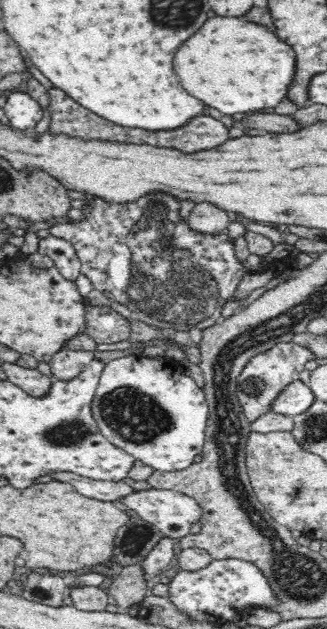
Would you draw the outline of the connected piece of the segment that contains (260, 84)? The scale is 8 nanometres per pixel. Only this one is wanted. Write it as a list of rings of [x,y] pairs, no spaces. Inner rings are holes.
[[[214,16],[208,18],[202,30],[198,30],[194,36],[190,36],[188,42],[184,42],[178,48],[174,56],[174,70],[180,78],[180,84],[194,98],[200,98],[204,104],[231,116],[236,112],[252,114],[252,110],[272,108],[279,104],[288,92],[288,84],[292,82],[297,60],[292,48],[282,42],[282,39],[278,39],[274,31],[257,23],[245,21],[244,18]]]

